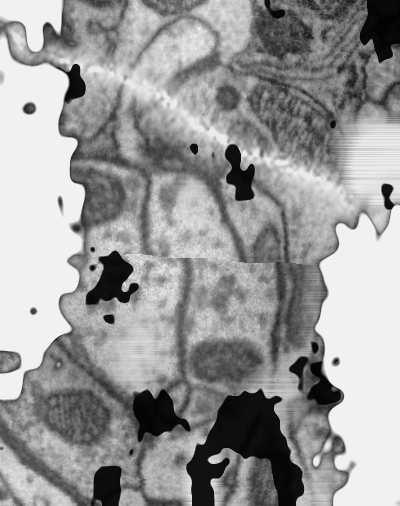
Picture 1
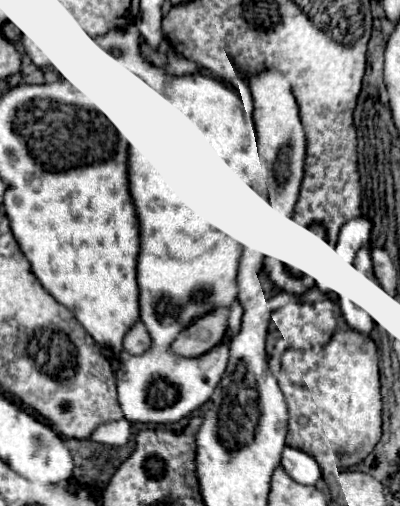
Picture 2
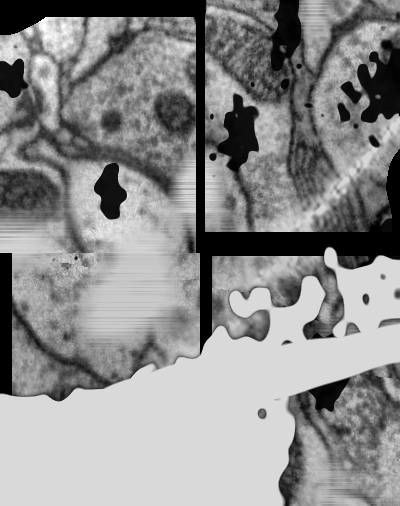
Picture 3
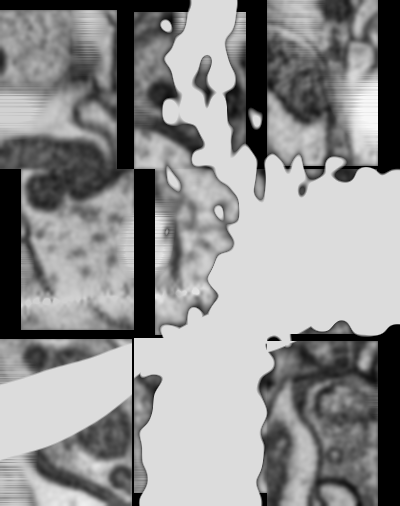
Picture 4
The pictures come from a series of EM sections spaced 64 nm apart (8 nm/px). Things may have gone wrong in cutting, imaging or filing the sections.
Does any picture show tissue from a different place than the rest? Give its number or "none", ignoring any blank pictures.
none

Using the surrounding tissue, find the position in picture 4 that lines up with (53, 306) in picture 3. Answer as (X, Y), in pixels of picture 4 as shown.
(83, 280)

